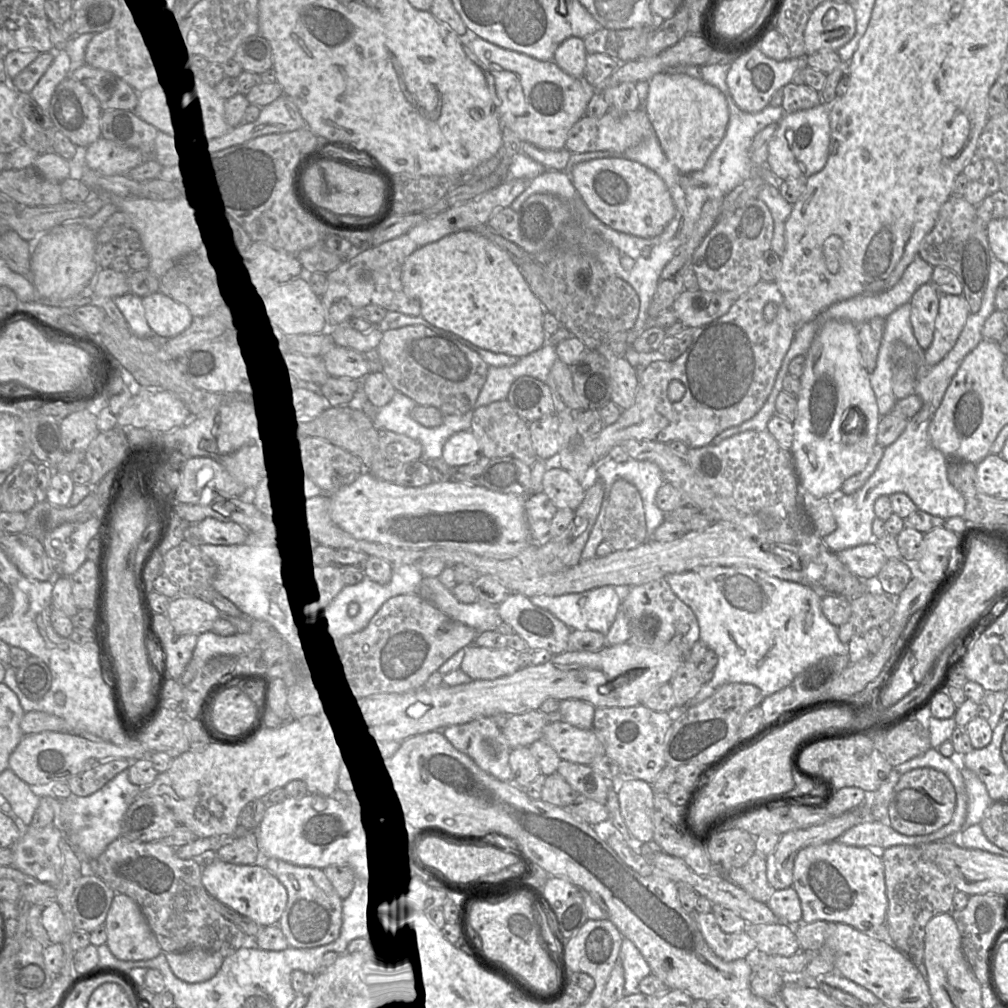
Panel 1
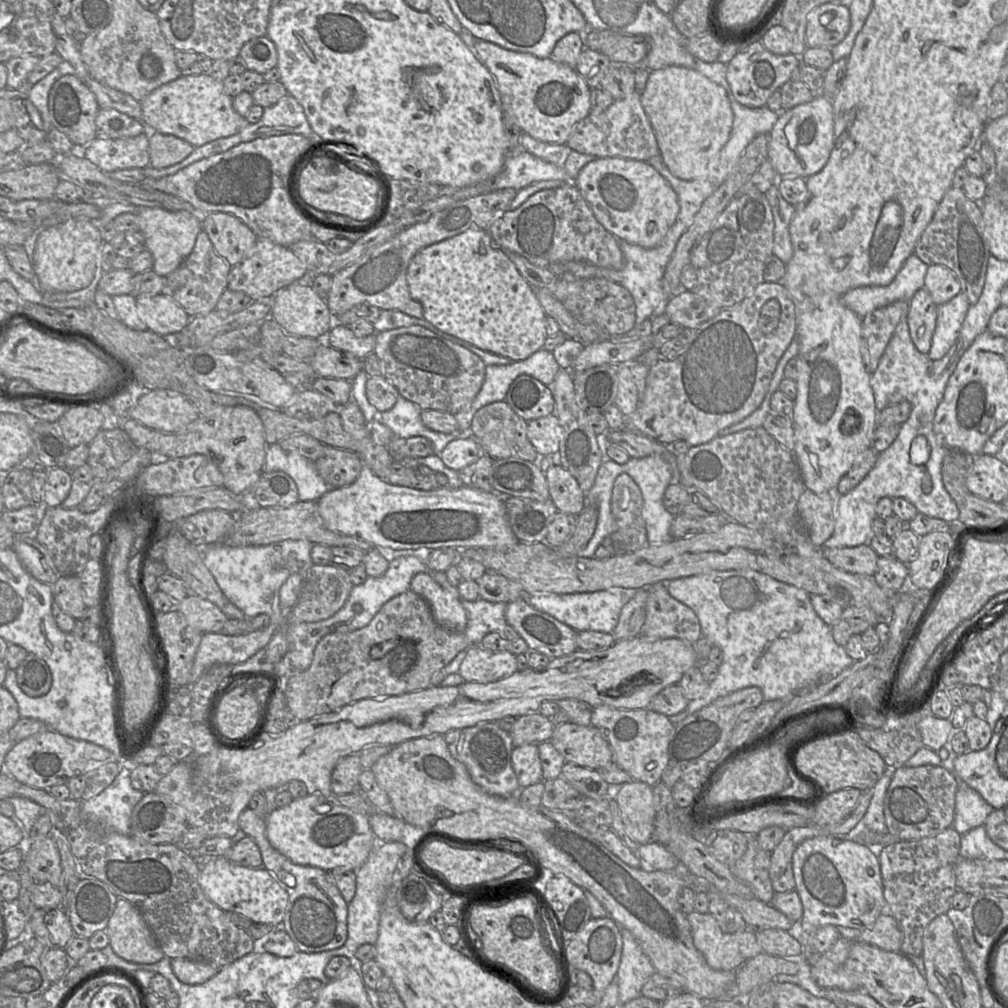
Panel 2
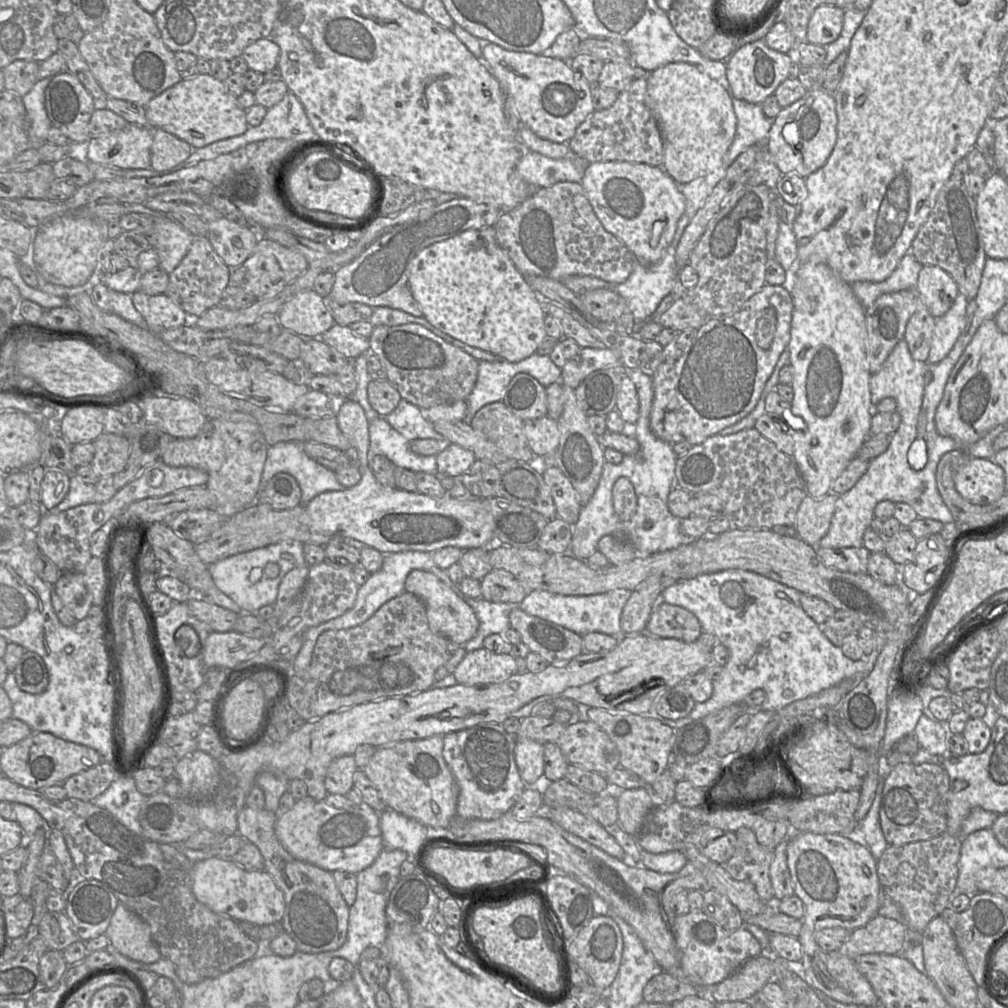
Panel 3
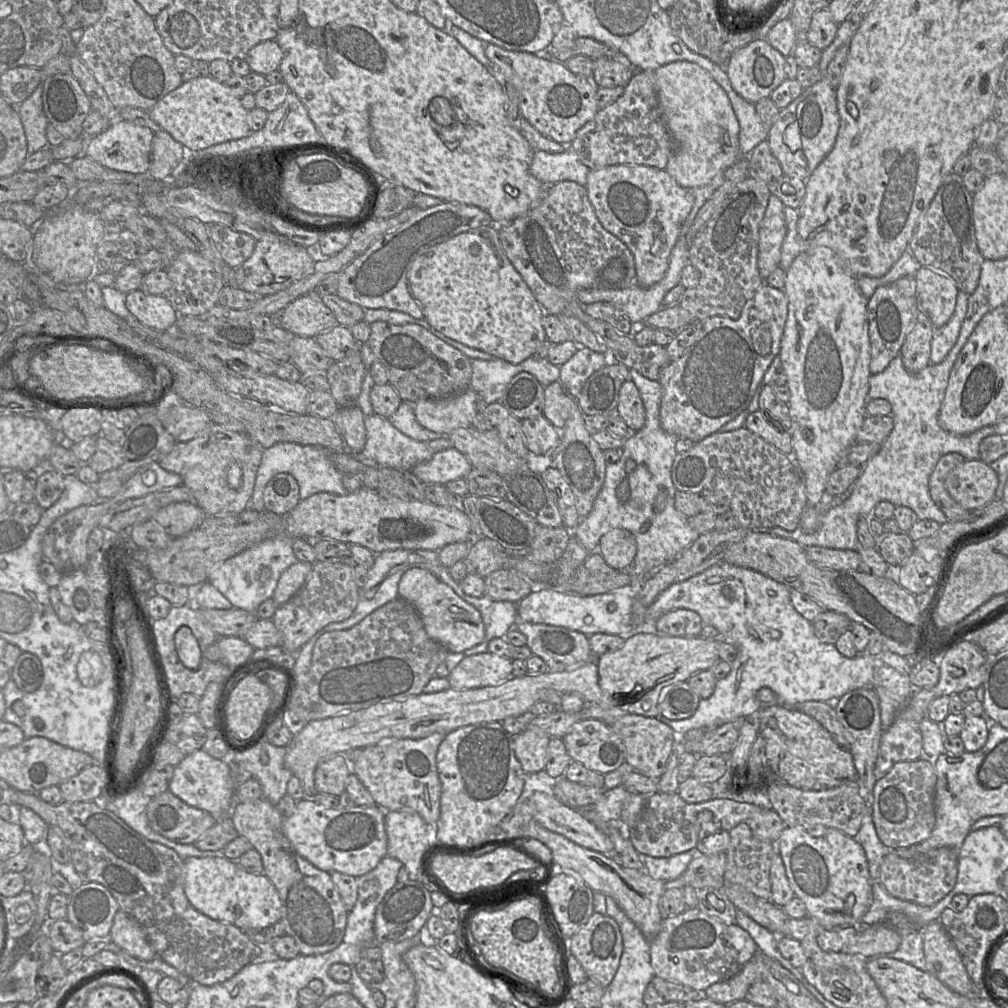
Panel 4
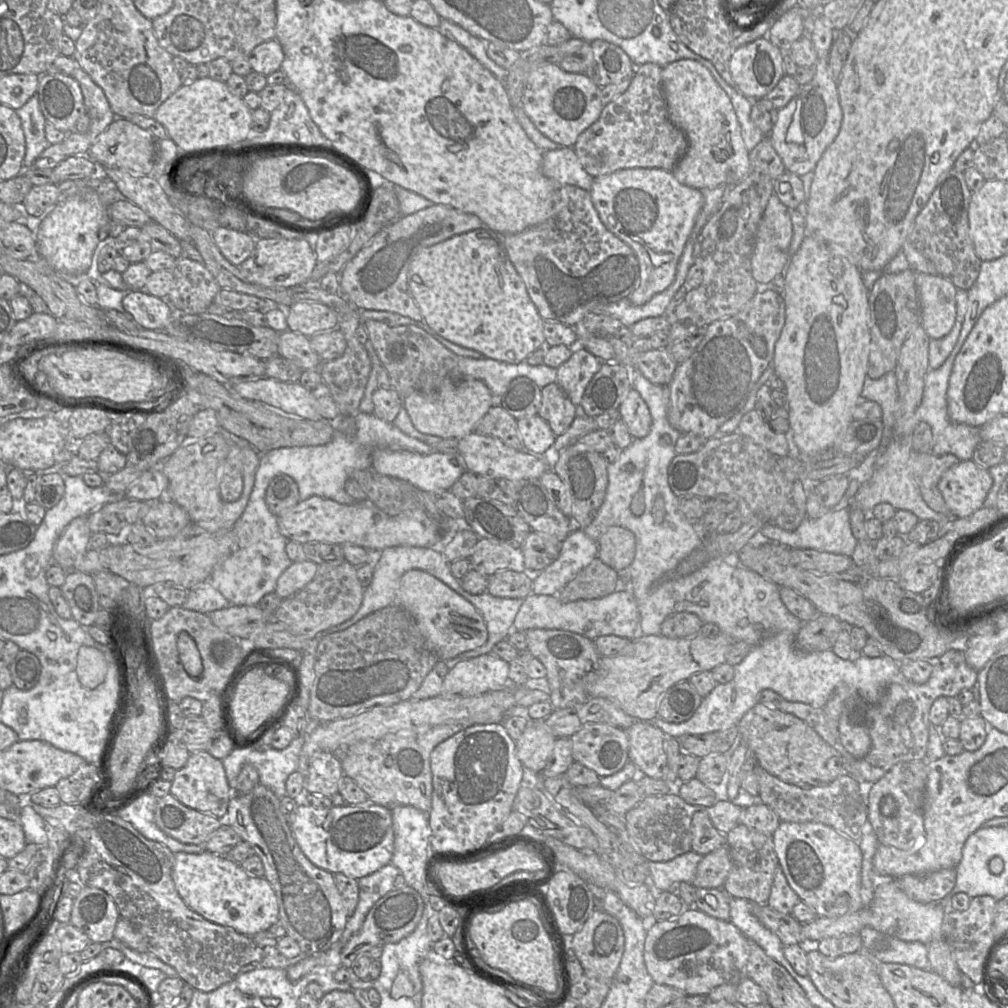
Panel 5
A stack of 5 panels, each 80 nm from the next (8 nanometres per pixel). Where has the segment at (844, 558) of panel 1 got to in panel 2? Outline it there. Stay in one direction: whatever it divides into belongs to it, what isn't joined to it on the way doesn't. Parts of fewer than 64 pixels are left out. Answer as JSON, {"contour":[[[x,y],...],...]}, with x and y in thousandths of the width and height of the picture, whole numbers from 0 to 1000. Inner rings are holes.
{"contour":[[[862,540],[841,544],[817,544],[816,552],[829,563],[836,566],[866,571],[872,552]]]}

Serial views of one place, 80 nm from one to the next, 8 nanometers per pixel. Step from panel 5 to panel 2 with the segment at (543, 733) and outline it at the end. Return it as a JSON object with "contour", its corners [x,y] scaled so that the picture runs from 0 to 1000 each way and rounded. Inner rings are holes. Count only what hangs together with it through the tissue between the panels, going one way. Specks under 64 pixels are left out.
{"contour":[[[523,738],[510,741],[507,757],[516,782],[539,775],[534,739]]]}

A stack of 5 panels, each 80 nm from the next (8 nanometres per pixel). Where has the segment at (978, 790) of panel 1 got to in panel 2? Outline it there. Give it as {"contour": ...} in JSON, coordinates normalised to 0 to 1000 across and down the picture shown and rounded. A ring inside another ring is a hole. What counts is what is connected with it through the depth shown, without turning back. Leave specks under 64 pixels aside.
{"contour":[[[949,771],[947,808],[944,820],[954,829],[977,817],[986,802],[965,782]]]}

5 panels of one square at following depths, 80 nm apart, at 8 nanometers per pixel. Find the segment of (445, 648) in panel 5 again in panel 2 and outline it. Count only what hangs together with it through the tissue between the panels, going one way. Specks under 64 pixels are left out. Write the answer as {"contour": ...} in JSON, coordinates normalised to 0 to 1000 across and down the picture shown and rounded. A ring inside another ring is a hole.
{"contour":[[[423,568],[413,569],[408,574],[407,586],[424,596],[435,620],[449,626],[460,627],[463,610],[457,597],[439,584],[428,571]]]}

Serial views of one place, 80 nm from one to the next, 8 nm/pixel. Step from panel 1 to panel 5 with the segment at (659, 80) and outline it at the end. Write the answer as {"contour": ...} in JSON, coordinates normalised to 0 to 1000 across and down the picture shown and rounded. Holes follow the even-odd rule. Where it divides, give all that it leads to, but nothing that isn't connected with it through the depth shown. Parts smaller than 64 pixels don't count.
{"contour":[[[674,59],[657,67],[656,80],[664,118],[680,132],[683,139],[681,153],[666,170],[673,181],[692,188],[708,188],[714,185],[723,187],[736,182],[746,170],[744,151],[736,137],[735,125],[725,99],[703,69],[689,60]]]}

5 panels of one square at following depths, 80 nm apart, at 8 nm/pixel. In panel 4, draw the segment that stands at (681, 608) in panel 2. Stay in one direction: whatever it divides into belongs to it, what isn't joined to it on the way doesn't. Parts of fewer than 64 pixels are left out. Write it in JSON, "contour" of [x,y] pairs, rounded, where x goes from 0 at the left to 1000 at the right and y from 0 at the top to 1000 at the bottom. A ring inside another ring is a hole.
{"contour":[[[671,604],[655,611],[650,617],[654,630],[688,633],[694,631],[697,618],[694,611],[683,604]]]}

